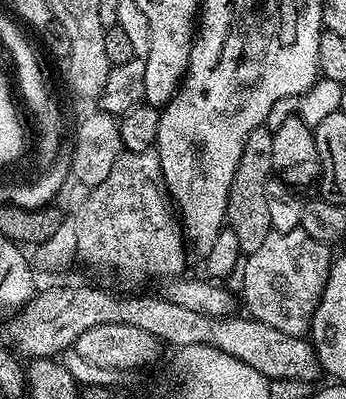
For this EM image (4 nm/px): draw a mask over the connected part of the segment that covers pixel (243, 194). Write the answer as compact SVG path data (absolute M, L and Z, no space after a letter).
M266 126L254 129L250 137L246 137L246 145L242 149L242 157L238 157L238 169L234 169L234 179L228 189L227 226L234 229L238 236L241 252L250 253L266 241L272 230L269 208L266 205L265 190L269 180L273 178L274 141L272 132Z

